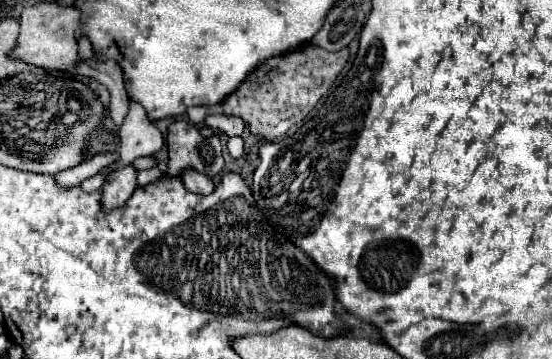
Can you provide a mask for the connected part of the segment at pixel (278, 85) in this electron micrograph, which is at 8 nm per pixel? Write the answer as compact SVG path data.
M311 43L295 51L275 55L257 65L247 79L223 99L223 115L241 117L253 135L261 135L267 141L280 140L291 127L303 121L317 101L327 93L331 83L347 65L347 59L349 49L329 53Z

